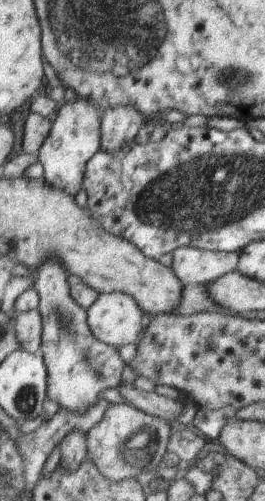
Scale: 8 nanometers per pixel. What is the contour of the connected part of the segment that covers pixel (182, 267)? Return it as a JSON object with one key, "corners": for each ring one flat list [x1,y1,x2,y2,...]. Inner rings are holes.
{"corners":[[187,246,173,253,173,269,181,282,208,285,238,269,240,252,218,252]]}

